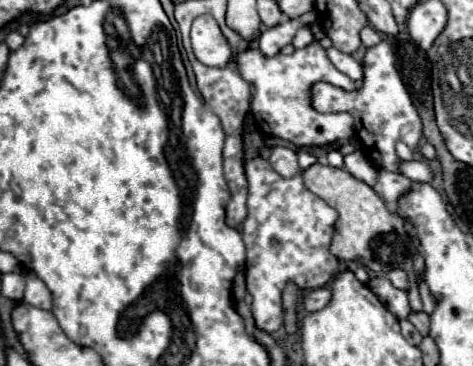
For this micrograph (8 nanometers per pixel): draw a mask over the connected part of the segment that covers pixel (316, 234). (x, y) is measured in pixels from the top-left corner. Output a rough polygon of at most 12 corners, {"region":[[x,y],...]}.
{"region":[[246,162],[246,286],[256,328],[282,288],[324,286],[338,212],[302,176]]}

